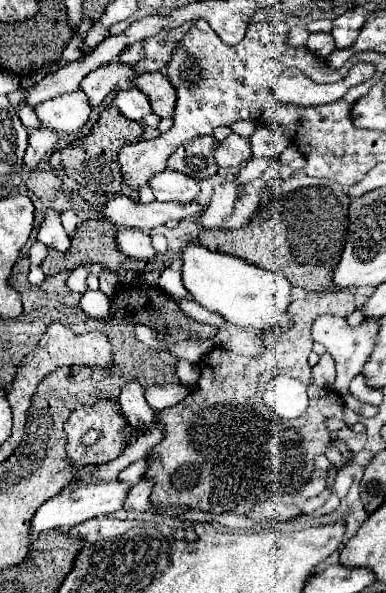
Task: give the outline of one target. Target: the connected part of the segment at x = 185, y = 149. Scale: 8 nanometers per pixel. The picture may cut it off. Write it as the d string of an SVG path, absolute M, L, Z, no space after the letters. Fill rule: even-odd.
M197 136L195 140L181 144L169 156L169 168L179 170L195 180L211 178L219 170L213 158L213 152L217 146L219 146L219 140L215 140L213 136Z

